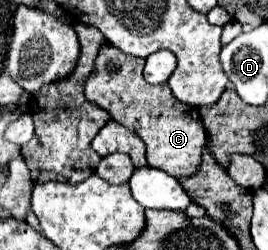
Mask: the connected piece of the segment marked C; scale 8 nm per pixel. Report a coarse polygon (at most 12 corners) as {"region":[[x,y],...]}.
{"region":[[103,45],[85,97],[137,131],[149,167],[193,175],[207,133],[145,59]]}

